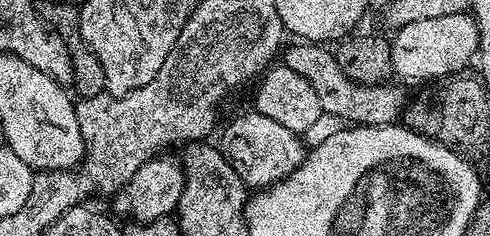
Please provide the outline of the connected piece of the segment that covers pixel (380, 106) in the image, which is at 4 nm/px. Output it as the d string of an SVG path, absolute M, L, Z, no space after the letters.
M292 43L282 53L282 63L290 71L298 71L312 84L326 113L340 118L341 122L352 125L390 125L403 114L406 96L392 83L381 85L362 85L352 81L336 61L336 54L331 48L320 43Z

